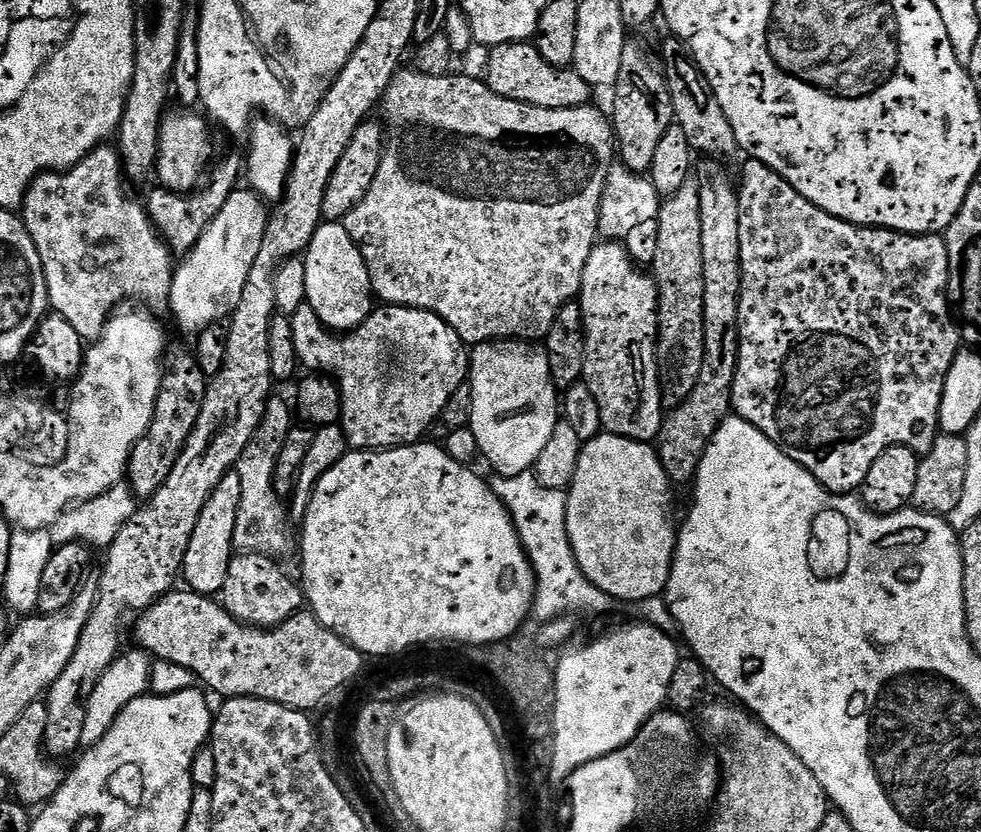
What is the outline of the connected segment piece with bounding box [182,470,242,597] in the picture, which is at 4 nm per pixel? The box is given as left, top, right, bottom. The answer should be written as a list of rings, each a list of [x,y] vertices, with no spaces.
[[[235,470],[228,472],[222,482],[210,494],[202,514],[198,518],[198,526],[194,526],[194,534],[190,534],[190,542],[186,546],[182,580],[185,580],[191,591],[203,596],[215,597],[223,593],[226,586],[226,574],[230,570],[230,562],[234,555],[234,526],[238,522],[238,502],[242,498],[242,482],[238,482]]]

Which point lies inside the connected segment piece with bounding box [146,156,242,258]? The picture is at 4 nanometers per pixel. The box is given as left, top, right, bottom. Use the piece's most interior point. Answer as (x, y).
(180, 218)

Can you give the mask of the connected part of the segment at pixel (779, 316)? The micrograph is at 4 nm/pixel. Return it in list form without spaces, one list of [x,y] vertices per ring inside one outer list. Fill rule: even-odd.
[[[751,158],[745,159],[744,177],[738,180],[740,193],[740,335],[757,336],[741,347],[740,361],[732,387],[732,407],[735,415],[750,422],[766,438],[770,438],[794,462],[798,462],[828,492],[852,494],[863,484],[870,466],[887,448],[902,447],[924,456],[934,446],[940,432],[940,407],[944,379],[962,348],[962,332],[954,319],[948,299],[948,246],[940,234],[913,234],[894,232],[891,228],[873,228],[840,220],[826,210],[814,206],[790,182],[786,182],[770,166]]]

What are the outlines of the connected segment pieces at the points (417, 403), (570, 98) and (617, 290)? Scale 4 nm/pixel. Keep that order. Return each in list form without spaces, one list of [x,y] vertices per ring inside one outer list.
[[[307,302],[302,306],[298,306],[298,310],[291,313],[290,319],[294,328],[294,350],[298,350],[298,358],[301,365],[313,373],[324,373],[331,376],[340,388],[340,393],[342,394],[342,414],[340,415],[339,425],[346,434],[349,449],[387,450],[390,448],[407,448],[410,444],[421,443],[427,437],[424,435],[431,430],[432,423],[435,425],[441,419],[444,408],[451,401],[451,396],[469,379],[470,352],[465,345],[464,339],[442,318],[438,318],[432,312],[425,310],[425,308],[403,308],[400,304],[380,306],[370,313],[366,318],[366,322],[362,322],[357,328],[352,329],[351,332],[343,334],[337,334],[325,328],[323,322],[318,318],[318,314],[314,314],[314,310]]]
[[[517,42],[515,44],[497,44],[488,56],[488,76],[486,83],[494,94],[510,98],[539,108],[562,110],[563,108],[583,108],[594,95],[594,89],[572,68],[559,68],[546,62],[536,49],[535,43]]]
[[[600,242],[592,249],[590,258],[586,258],[586,270],[582,270],[582,282],[580,283],[580,295],[578,303],[584,315],[584,341],[586,350],[584,351],[584,374],[583,383],[590,386],[590,394],[594,394],[594,402],[598,402],[598,411],[602,413],[602,429],[607,435],[621,436],[631,440],[643,440],[652,442],[659,437],[660,427],[664,425],[666,409],[664,400],[660,397],[660,370],[656,367],[656,337],[658,335],[658,313],[660,310],[660,290],[656,286],[655,279],[648,276],[642,269],[636,268],[632,261],[633,257],[624,249],[620,242]]]

